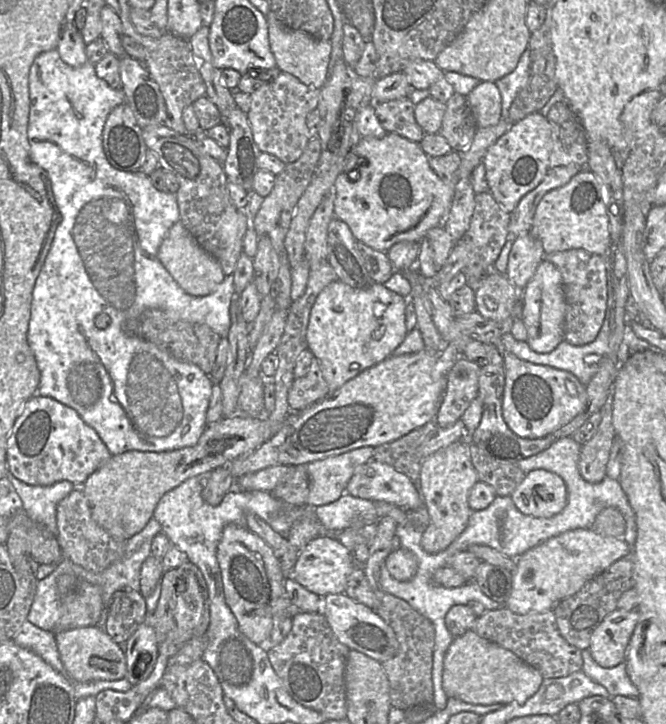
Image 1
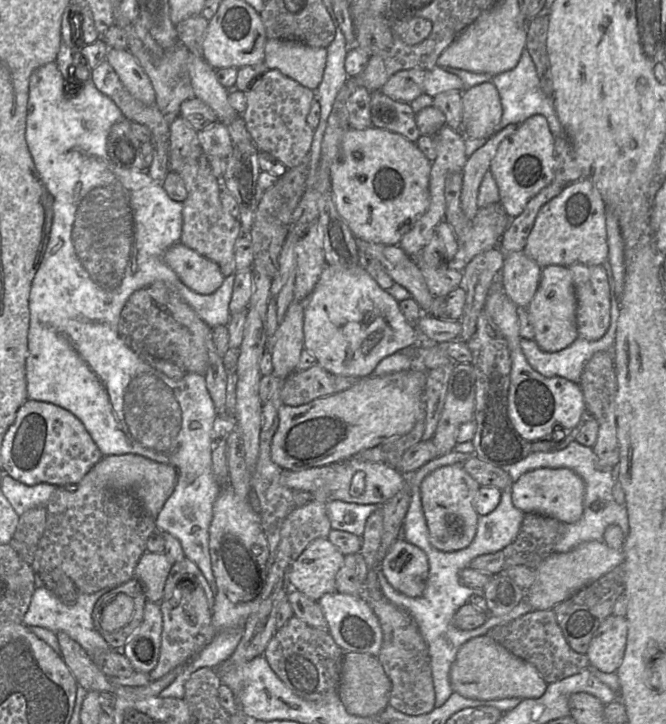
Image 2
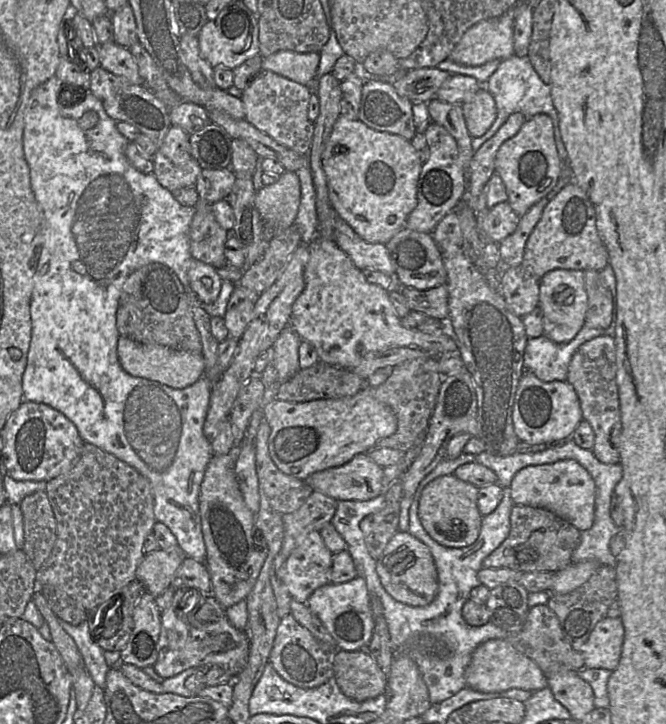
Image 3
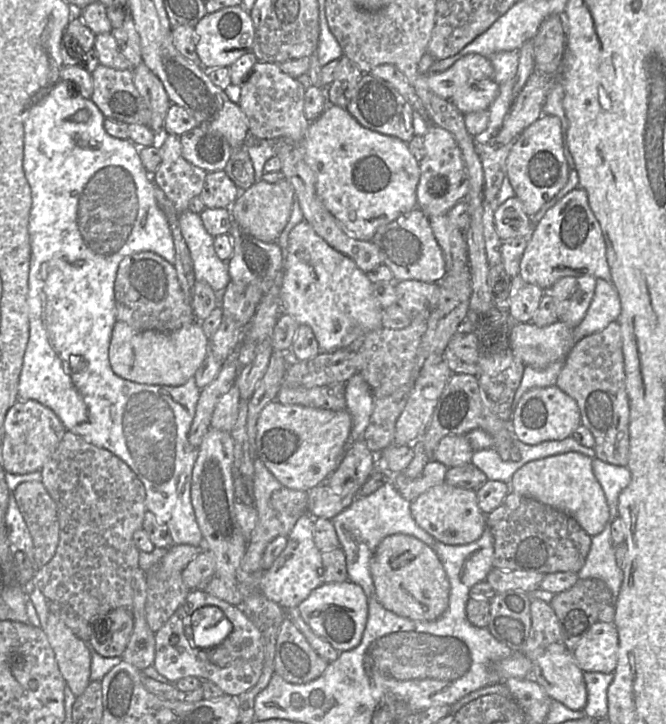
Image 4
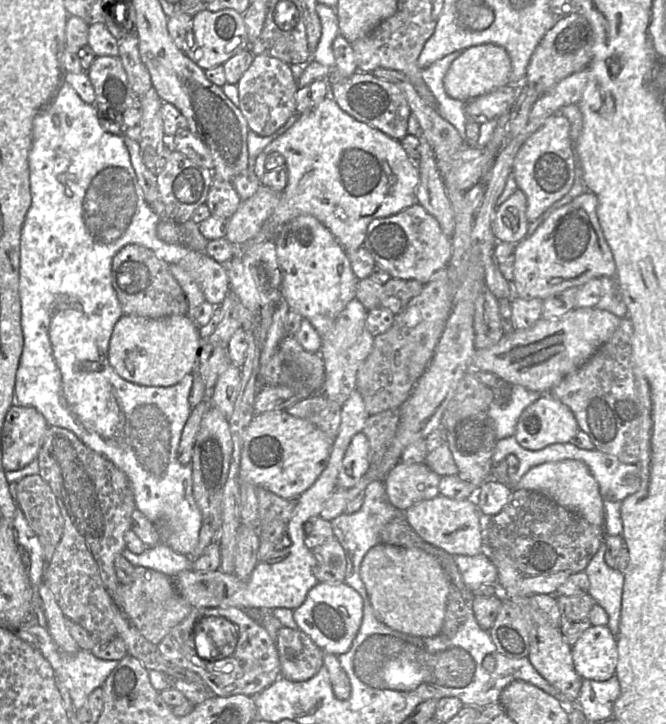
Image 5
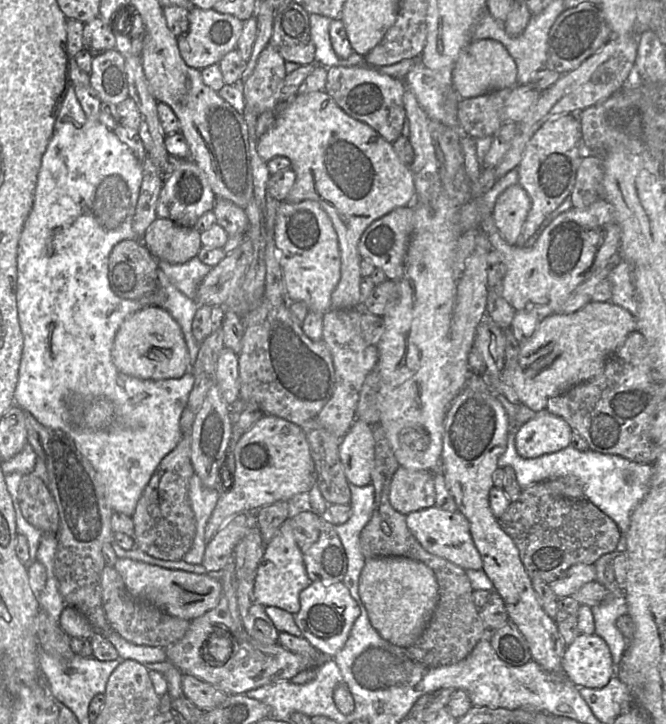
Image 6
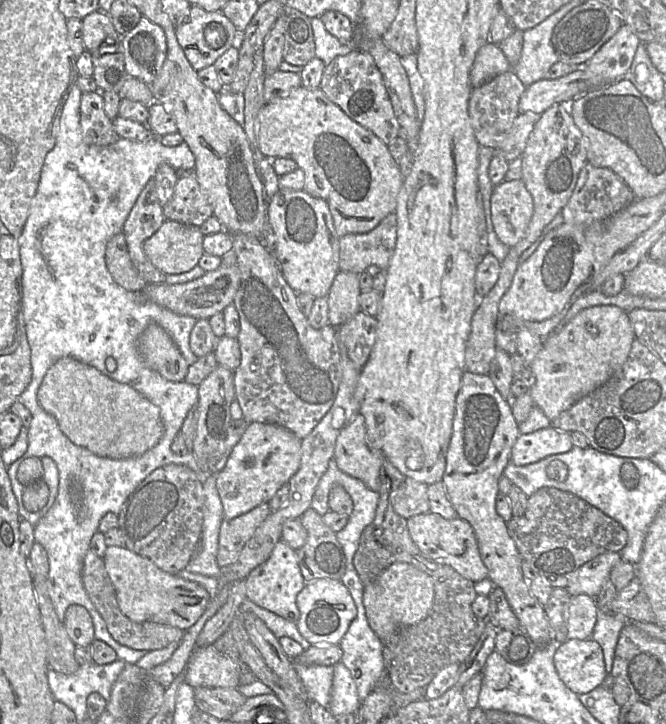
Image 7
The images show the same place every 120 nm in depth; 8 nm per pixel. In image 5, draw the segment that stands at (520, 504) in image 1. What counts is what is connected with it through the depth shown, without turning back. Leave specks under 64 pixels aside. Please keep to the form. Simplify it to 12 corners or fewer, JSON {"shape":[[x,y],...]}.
{"shape":[[580,460],[529,469],[516,488],[540,492],[596,526],[599,485]]}

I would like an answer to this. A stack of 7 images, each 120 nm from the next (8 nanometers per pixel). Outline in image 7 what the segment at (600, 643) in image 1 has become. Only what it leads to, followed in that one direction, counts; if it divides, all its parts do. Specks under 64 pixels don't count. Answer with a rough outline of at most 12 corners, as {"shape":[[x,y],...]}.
{"shape":[[593,639],[558,644],[554,665],[577,695],[607,676]]}

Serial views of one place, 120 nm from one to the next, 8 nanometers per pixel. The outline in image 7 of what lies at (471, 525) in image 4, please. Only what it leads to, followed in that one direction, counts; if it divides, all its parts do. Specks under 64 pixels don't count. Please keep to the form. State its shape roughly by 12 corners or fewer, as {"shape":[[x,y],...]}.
{"shape":[[430,511],[406,520],[424,555],[474,583],[488,577],[474,530]]}

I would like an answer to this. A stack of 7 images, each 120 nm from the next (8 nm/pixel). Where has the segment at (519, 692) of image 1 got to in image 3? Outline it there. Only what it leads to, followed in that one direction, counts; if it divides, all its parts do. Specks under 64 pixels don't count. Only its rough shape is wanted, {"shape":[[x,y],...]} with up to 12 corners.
{"shape":[[502,639],[474,650],[467,687],[483,693],[547,686],[538,665]]}

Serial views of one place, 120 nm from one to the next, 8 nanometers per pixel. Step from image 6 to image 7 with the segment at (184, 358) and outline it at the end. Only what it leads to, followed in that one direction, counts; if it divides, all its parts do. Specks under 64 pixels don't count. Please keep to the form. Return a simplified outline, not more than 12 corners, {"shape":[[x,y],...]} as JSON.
{"shape":[[158,324],[146,327],[138,352],[149,369],[171,382],[189,365]]}

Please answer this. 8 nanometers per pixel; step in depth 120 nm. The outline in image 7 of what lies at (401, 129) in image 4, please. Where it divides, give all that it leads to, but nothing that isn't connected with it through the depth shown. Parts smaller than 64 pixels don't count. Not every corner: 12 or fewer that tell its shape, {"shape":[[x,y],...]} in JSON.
{"shape":[[369,53],[323,71],[320,89],[387,146],[401,126]]}

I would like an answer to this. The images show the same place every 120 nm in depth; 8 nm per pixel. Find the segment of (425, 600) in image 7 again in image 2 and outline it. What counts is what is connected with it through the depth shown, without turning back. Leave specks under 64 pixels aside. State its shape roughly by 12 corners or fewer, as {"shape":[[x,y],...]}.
{"shape":[[396,539],[379,568],[408,597],[427,585],[426,553]]}

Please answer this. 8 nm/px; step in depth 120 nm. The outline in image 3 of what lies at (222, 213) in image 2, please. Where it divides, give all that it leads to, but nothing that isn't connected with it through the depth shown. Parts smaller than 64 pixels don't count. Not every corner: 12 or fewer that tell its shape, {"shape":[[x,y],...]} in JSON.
{"shape":[[199,198],[189,230],[193,259],[216,269],[227,261],[229,232]]}

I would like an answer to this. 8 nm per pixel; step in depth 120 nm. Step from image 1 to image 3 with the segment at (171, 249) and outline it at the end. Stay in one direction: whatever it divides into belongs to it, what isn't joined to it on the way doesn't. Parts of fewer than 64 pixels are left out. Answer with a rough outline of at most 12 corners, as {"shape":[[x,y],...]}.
{"shape":[[191,258],[187,276],[202,303],[217,299],[222,279],[215,267]]}

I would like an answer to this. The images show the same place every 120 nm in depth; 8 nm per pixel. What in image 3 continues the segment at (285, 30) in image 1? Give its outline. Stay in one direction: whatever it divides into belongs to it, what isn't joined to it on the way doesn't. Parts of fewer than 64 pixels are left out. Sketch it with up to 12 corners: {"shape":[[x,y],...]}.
{"shape":[[281,50],[264,70],[306,86],[317,75],[318,52]]}

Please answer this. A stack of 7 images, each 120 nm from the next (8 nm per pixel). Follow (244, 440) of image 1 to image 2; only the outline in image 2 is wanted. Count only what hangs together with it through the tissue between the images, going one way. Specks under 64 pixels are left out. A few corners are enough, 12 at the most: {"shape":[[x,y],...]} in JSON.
{"shape":[[137,454],[103,456],[87,475],[133,493],[154,519],[173,493],[174,466]]}

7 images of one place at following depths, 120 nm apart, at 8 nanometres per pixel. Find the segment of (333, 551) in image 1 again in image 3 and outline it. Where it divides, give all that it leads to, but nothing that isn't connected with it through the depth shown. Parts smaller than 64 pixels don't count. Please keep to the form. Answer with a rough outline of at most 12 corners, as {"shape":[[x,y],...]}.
{"shape":[[310,532],[279,569],[292,599],[306,603],[331,583],[333,553]]}

